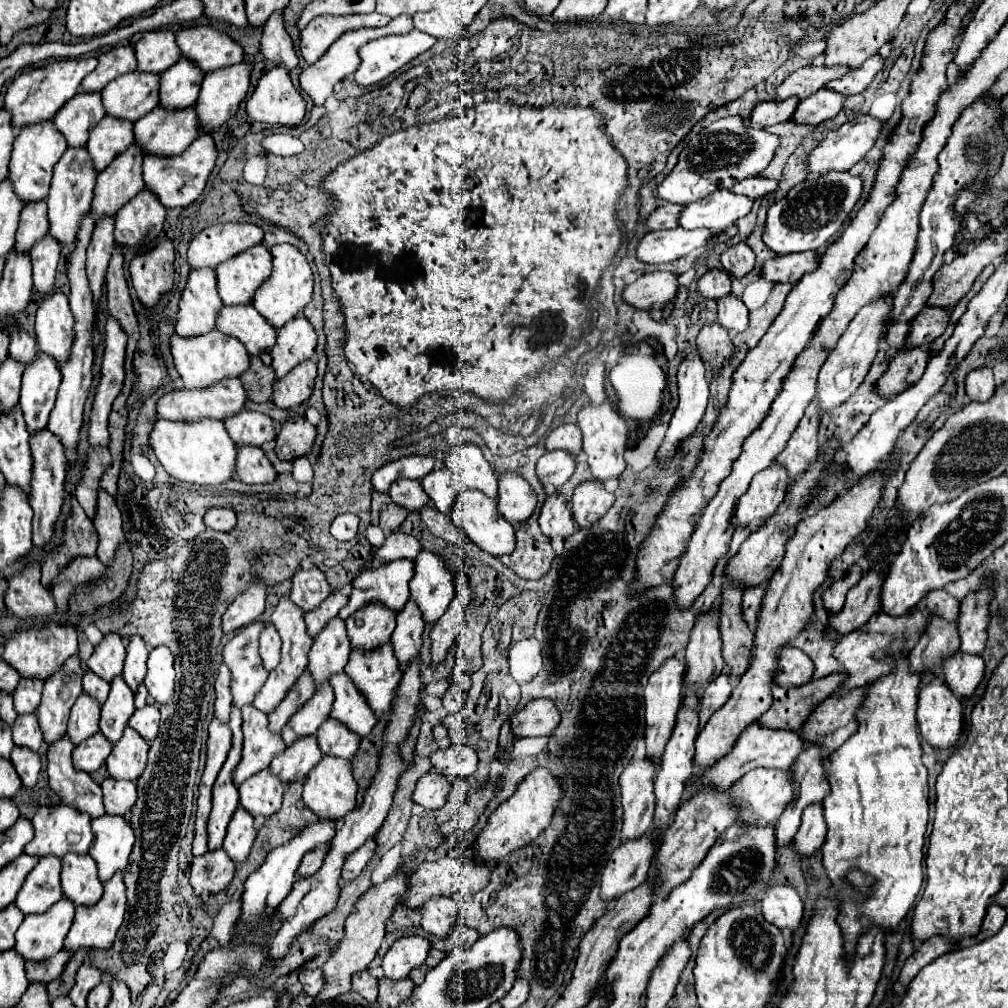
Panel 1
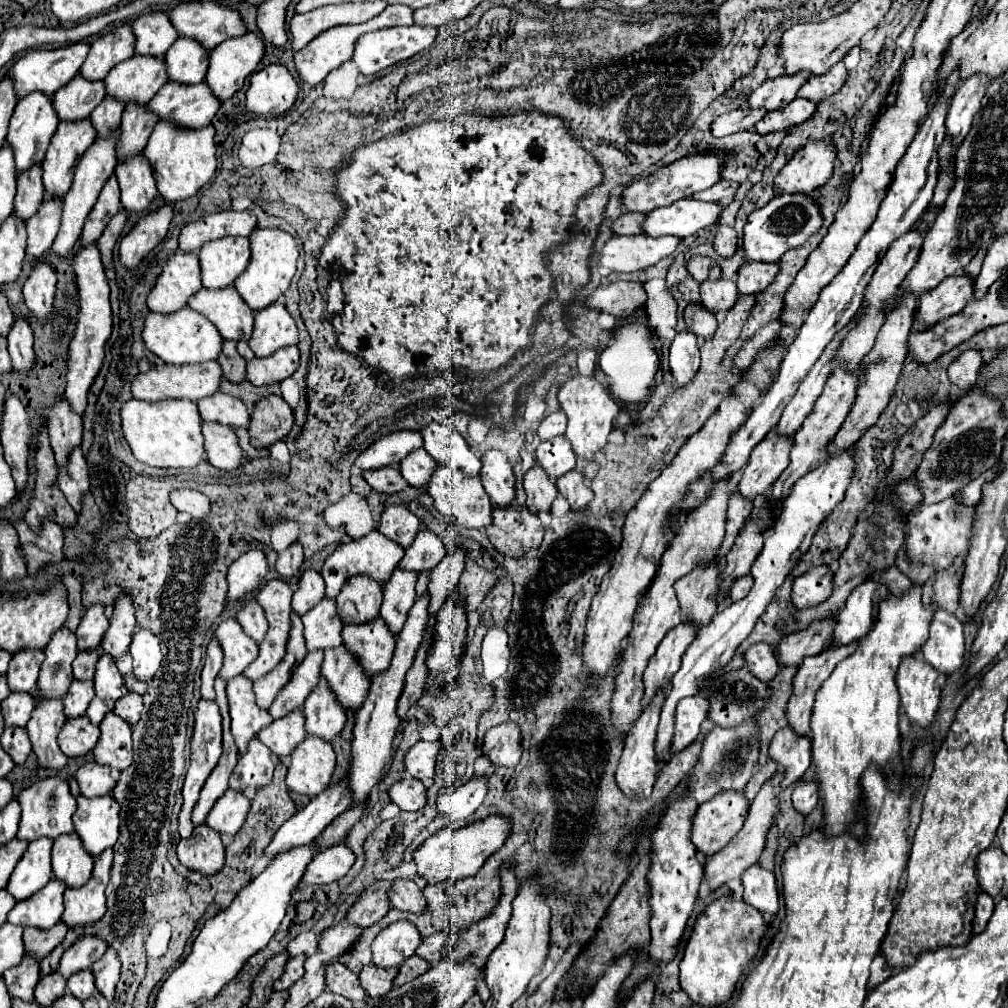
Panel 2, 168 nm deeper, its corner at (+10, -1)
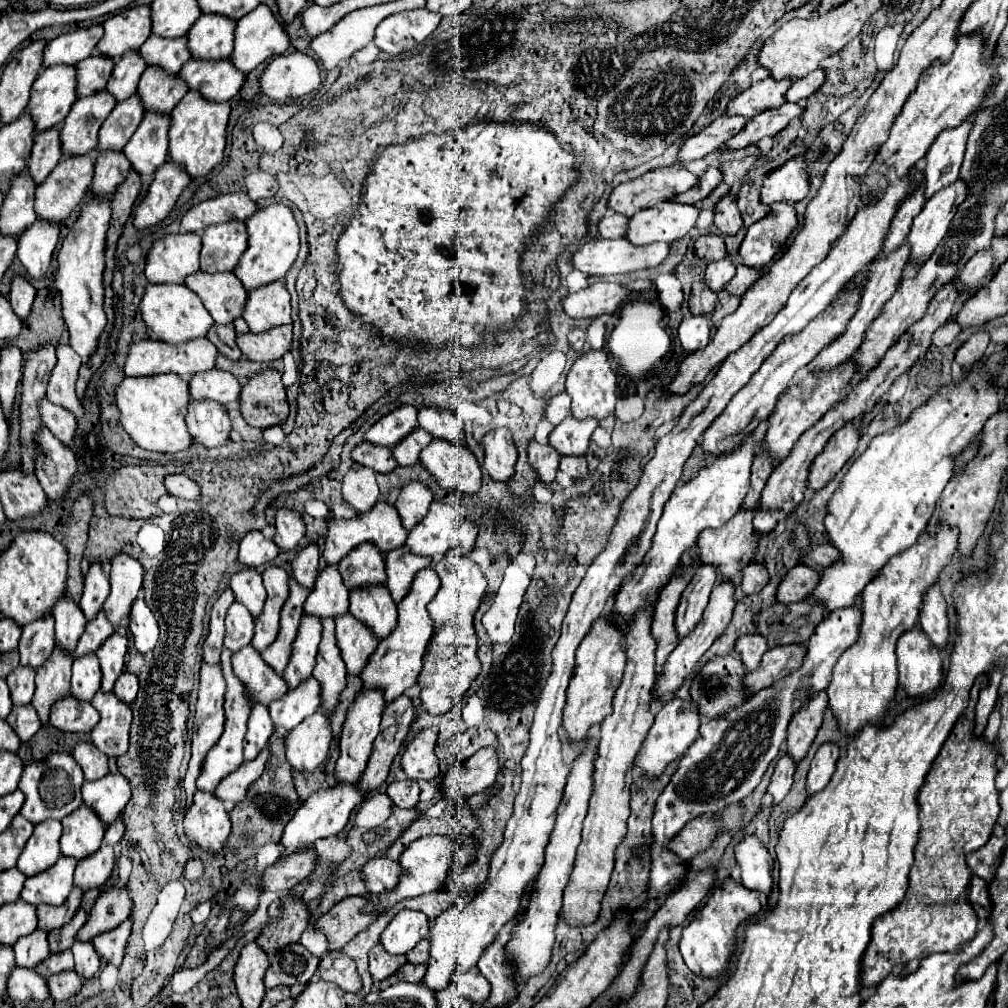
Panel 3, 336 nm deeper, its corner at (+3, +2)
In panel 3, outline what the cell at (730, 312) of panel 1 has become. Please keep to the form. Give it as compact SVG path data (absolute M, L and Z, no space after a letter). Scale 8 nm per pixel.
M729 257L717 261L717 263L709 263L707 265L707 273L705 273L705 283L711 291L721 293L725 289L725 285L733 279L735 275L735 267L731 263Z

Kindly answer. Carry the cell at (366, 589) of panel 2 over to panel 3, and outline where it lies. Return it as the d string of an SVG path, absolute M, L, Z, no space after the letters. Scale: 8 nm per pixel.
M365 543L351 551L341 563L339 571L343 583L349 591L353 589L369 589L369 587L383 587L385 585L385 563L383 555L371 543Z

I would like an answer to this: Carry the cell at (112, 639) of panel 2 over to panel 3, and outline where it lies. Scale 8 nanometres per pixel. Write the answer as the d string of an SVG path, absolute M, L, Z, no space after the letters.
M121 553L111 561L111 593L103 605L103 611L115 631L123 631L129 621L129 607L137 599L143 587L143 567L133 557Z

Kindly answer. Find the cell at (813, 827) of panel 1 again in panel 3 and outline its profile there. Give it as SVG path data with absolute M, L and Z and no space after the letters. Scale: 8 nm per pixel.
M821 745L815 759L811 761L811 769L807 773L807 795L815 795L817 791L825 789L825 785L829 783L835 765L839 759L839 747L837 745Z

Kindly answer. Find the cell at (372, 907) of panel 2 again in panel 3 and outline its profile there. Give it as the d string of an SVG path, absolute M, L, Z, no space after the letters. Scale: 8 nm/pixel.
M355 895L355 897L345 897L325 915L321 915L321 919L317 921L317 929L327 933L331 949L341 949L359 931L367 929L377 919L375 913L365 913L363 911L365 907L367 907L367 897Z

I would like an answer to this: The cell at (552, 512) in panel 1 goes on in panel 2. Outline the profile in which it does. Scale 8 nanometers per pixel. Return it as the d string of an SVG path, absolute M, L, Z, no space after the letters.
M532 466L526 476L524 476L524 490L528 494L528 508L534 510L534 514L538 512L550 512L550 506L558 494L554 480L550 480L550 476L544 472L542 466Z

